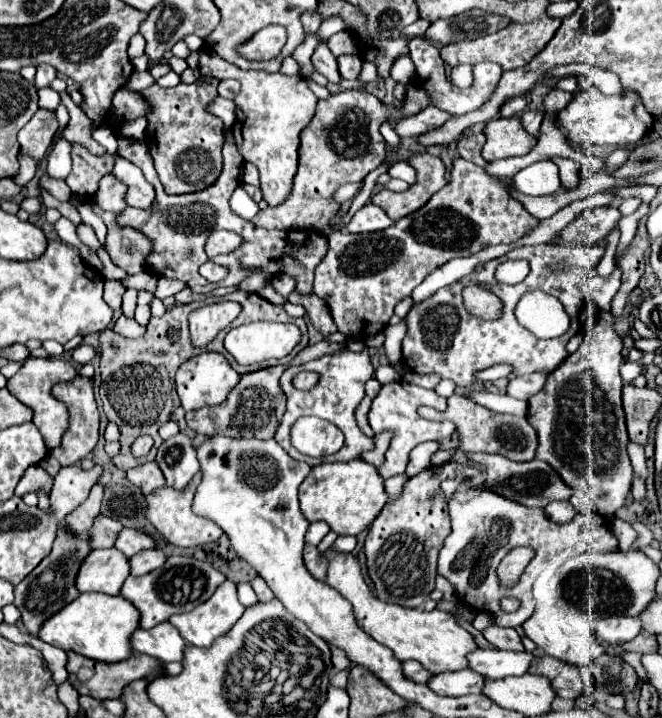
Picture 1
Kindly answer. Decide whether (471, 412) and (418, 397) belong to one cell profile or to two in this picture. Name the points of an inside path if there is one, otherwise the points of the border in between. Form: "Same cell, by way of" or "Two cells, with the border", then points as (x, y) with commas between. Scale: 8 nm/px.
Two cells, with the border (447, 400), (447, 409), (444, 412), (423, 406), (419, 408), (418, 413), (423, 419), (433, 422), (451, 421), (456, 426), (456, 430)

